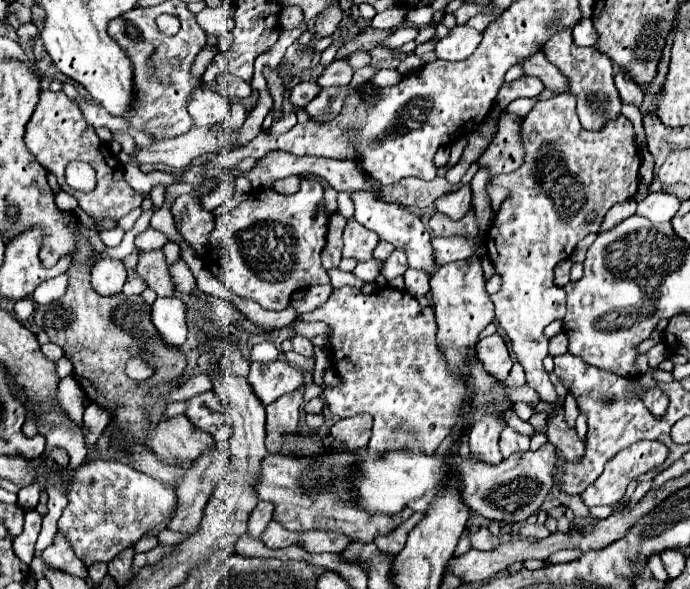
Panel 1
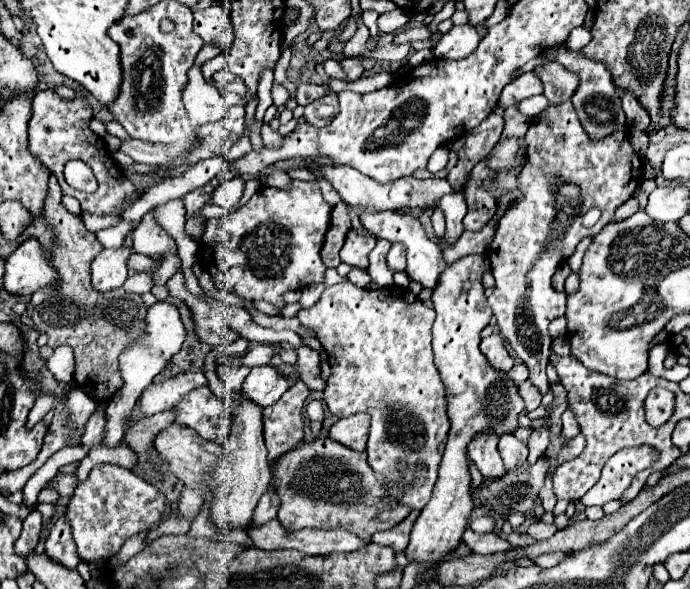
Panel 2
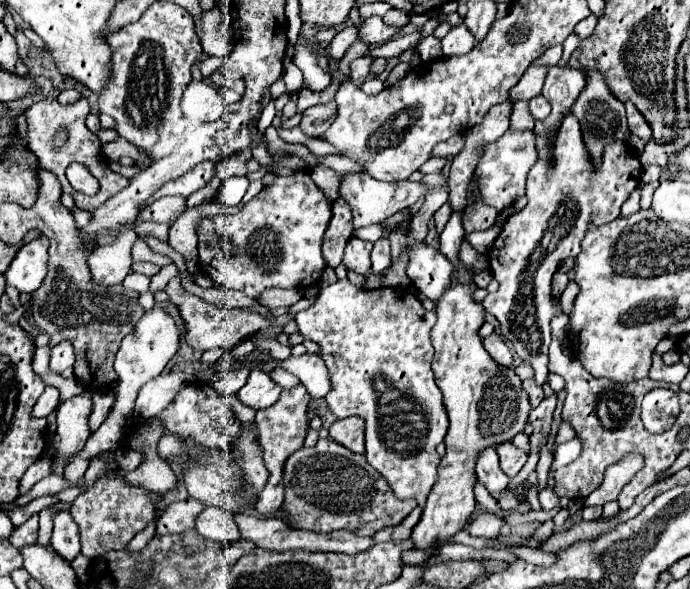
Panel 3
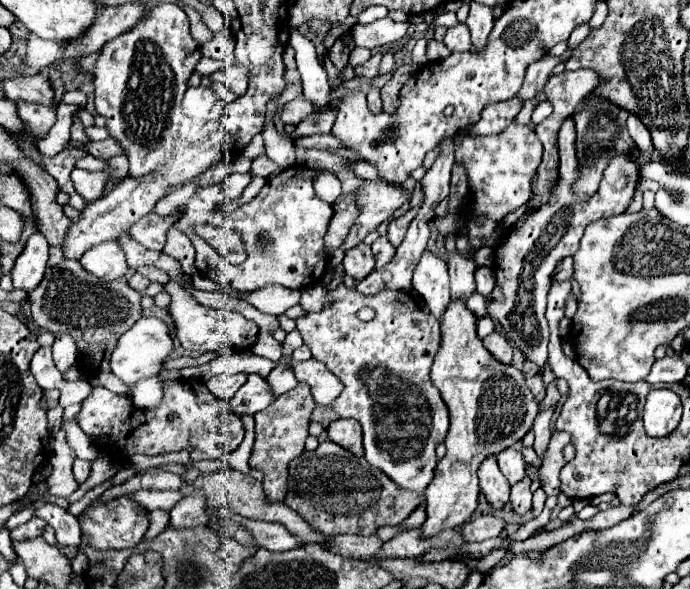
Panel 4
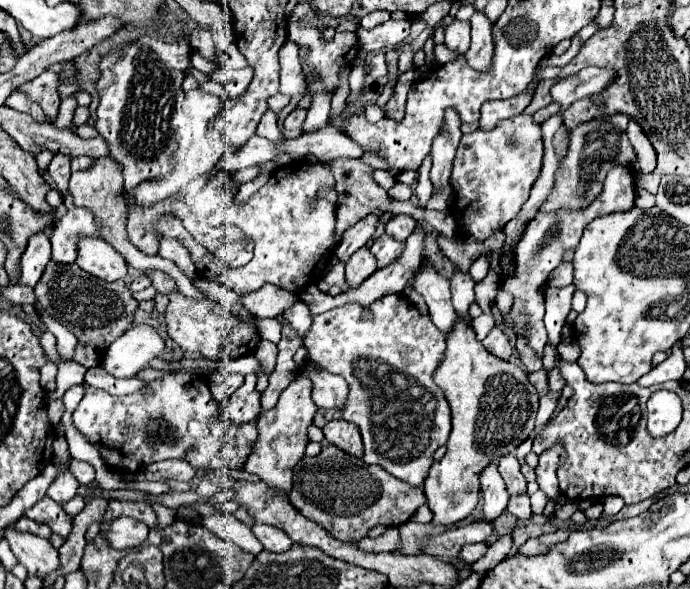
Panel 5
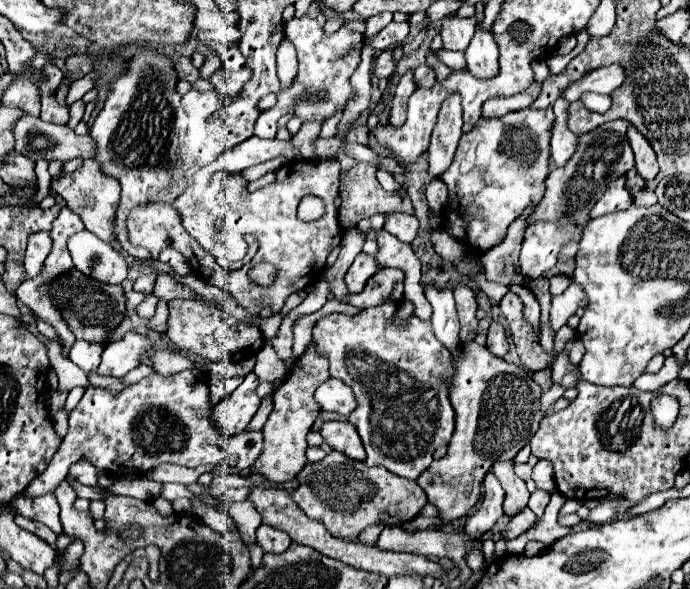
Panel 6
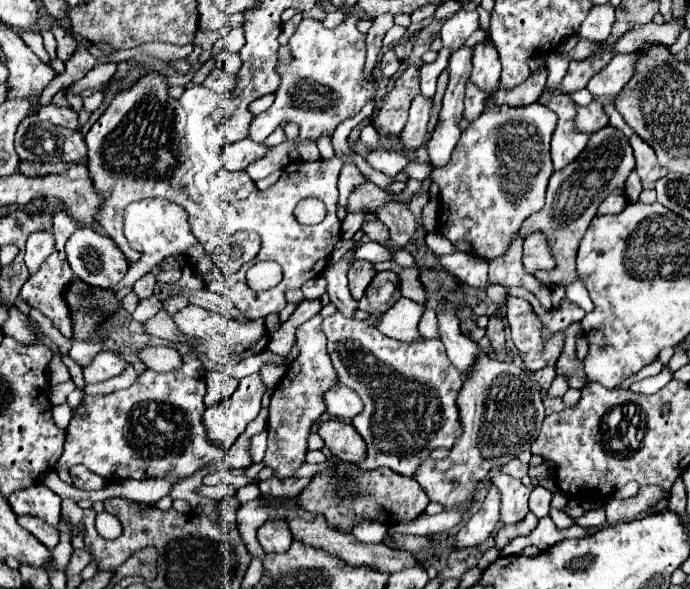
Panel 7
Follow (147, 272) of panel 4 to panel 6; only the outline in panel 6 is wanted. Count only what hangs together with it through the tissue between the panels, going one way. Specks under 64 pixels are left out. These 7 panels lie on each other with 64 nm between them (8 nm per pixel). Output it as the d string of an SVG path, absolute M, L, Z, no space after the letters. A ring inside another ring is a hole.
M158 274L156 278L156 286L152 290L154 296L162 298L162 300L174 300L174 298L198 298L188 286L176 282L172 276L168 274Z

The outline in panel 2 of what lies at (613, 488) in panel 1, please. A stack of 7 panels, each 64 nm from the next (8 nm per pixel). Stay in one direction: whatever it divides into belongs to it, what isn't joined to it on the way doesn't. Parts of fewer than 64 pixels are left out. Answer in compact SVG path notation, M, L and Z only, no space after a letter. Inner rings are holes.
M648 444L638 446L638 448L622 448L620 452L616 452L616 454L606 462L600 480L582 496L580 502L582 502L584 506L604 506L606 502L620 498L620 496L626 492L626 488L630 486L632 478L634 478L640 470L650 468L650 466L656 462L656 456L658 456L658 454L660 454L660 452L658 452L656 448L652 448L652 446L648 446Z

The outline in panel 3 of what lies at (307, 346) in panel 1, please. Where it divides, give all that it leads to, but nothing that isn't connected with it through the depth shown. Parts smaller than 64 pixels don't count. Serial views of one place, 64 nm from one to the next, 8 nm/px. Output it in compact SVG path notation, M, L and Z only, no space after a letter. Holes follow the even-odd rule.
M302 354L302 356L290 356L284 362L264 362L260 368L270 372L276 366L286 368L288 372L292 372L294 376L298 376L298 380L306 386L306 390L310 392L312 398L324 398L328 394L330 388L330 380L328 380L328 370L324 360L318 354Z

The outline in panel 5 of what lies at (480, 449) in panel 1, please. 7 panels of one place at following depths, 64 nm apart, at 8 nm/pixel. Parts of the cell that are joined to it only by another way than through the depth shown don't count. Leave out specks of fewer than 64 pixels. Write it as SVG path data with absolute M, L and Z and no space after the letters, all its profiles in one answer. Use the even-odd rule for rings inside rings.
M488 464L480 472L480 484L482 484L482 498L484 498L484 508L482 508L484 518L496 520L508 506L508 490L496 464Z

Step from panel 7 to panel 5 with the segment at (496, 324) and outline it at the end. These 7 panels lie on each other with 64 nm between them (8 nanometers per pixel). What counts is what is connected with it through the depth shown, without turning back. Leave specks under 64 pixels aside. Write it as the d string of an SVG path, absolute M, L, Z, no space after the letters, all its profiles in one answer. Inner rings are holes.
M494 328L494 330L482 340L482 344L484 344L494 356L498 356L498 358L502 358L502 360L508 360L510 354L512 354L512 346L510 346L506 334L504 334L500 328Z

